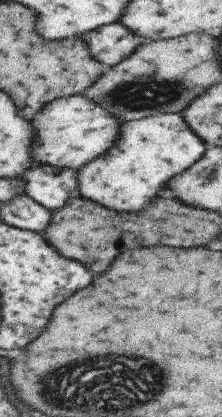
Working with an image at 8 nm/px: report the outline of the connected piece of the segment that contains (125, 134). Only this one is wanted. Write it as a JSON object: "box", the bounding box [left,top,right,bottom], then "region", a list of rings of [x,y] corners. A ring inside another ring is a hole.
{"box":[75,113,206,212],"region":[[[161,113],[148,116],[132,122],[122,122],[118,130],[117,142],[103,151],[92,161],[81,165],[77,171],[77,189],[75,194],[94,202],[99,206],[116,210],[117,212],[142,211],[152,203],[159,194],[165,192],[165,183],[170,178],[181,174],[189,165],[196,162],[204,153],[206,145],[190,131],[180,113]]]}

